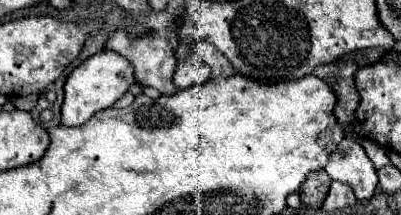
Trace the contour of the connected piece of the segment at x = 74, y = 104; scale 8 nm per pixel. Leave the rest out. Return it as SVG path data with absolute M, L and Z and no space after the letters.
M102 50L82 62L72 70L64 84L64 104L62 104L62 124L64 126L80 126L96 112L110 108L130 86L134 84L134 68L132 64L112 50Z

